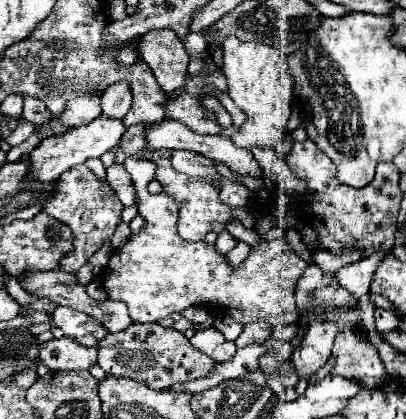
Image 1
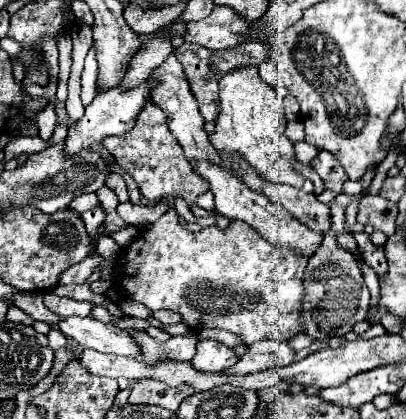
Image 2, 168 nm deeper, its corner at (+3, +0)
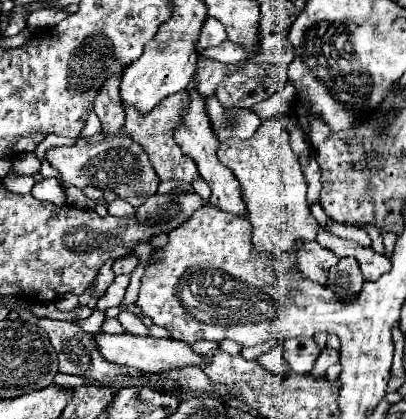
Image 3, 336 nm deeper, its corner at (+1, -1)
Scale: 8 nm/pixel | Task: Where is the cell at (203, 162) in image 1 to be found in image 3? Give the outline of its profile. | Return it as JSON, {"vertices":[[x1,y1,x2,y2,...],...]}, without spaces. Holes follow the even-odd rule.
{"vertices":[[302,246,302,254,298,254,298,268,302,274,306,274,308,280,318,282,320,286,326,286,328,282,328,270,338,262,338,256,330,250,318,246]]}

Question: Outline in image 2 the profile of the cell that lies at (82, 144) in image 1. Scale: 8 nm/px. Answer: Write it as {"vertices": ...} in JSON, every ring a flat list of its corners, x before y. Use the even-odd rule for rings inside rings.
{"vertices":[[148,83,144,85,138,85,136,89,130,89,130,91,120,91,116,87,100,93,88,107,86,107,86,113,82,119,76,121,76,125,70,127,68,135,66,135,66,141,64,141,64,153,68,157,74,157,78,155,80,151,88,151,92,149,92,145,96,143,102,143,106,137,110,135,124,135,128,133,132,127,134,127,134,121,138,117,138,113,142,111,146,99,150,99,150,87]]}

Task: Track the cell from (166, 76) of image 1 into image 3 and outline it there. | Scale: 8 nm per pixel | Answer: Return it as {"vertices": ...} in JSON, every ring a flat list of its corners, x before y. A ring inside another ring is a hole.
{"vertices":[[194,92,190,96,192,96,190,110,186,110,186,120,182,120,182,126,178,126,174,138,176,138,178,146,184,150,184,154,188,154,196,162,200,176,208,182,208,186,212,190,212,196,210,196,210,202,208,204,214,206,214,208,220,208,224,212,230,212,234,216,242,216,244,218,246,216,246,202,242,200,240,184,238,184,236,176,216,156,216,150,218,150,220,142,214,138,214,132,210,130,210,120,206,120,204,98,198,92]]}

